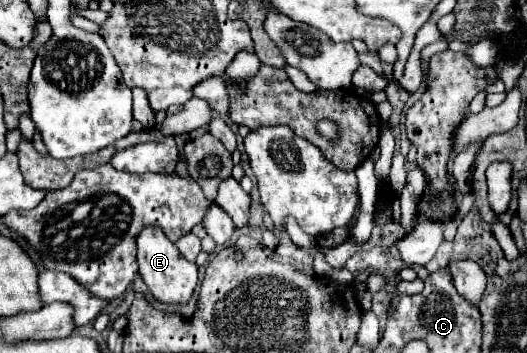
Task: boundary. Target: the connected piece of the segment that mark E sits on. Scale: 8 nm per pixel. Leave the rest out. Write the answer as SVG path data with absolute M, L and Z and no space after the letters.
M145 226L137 236L137 262L139 274L149 286L151 294L165 304L187 302L197 286L197 264L189 262L181 256L177 246L165 236L165 232L157 226Z

